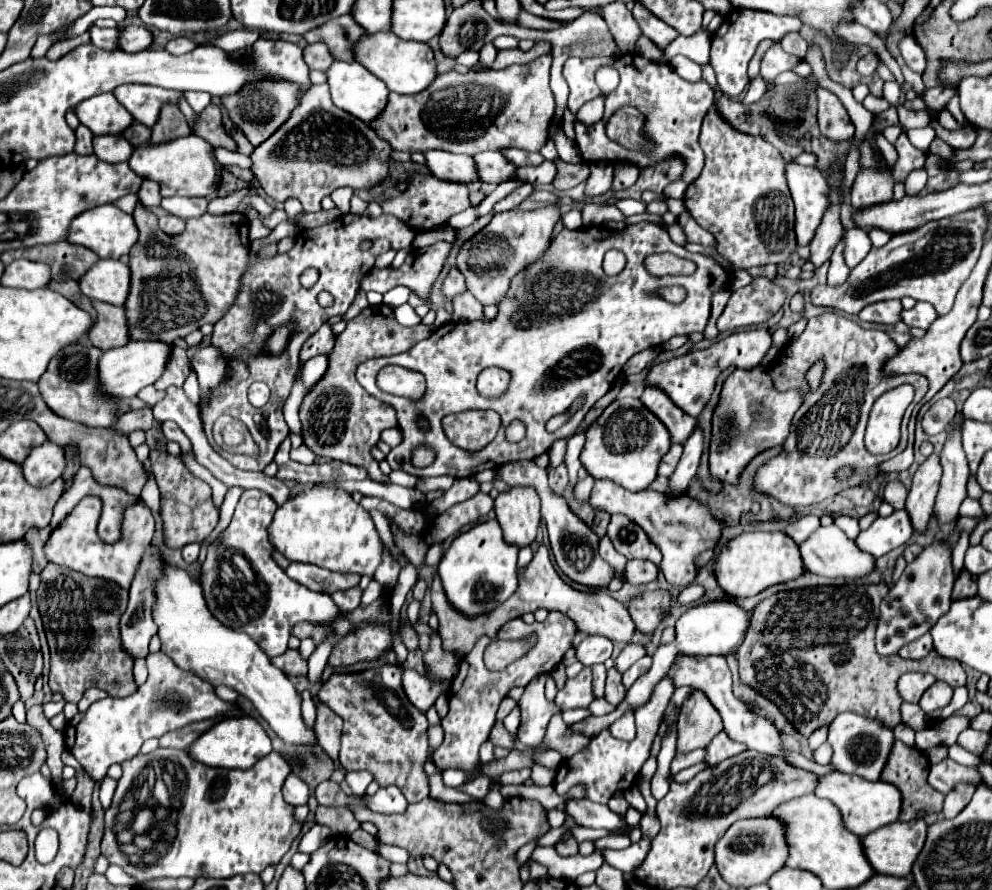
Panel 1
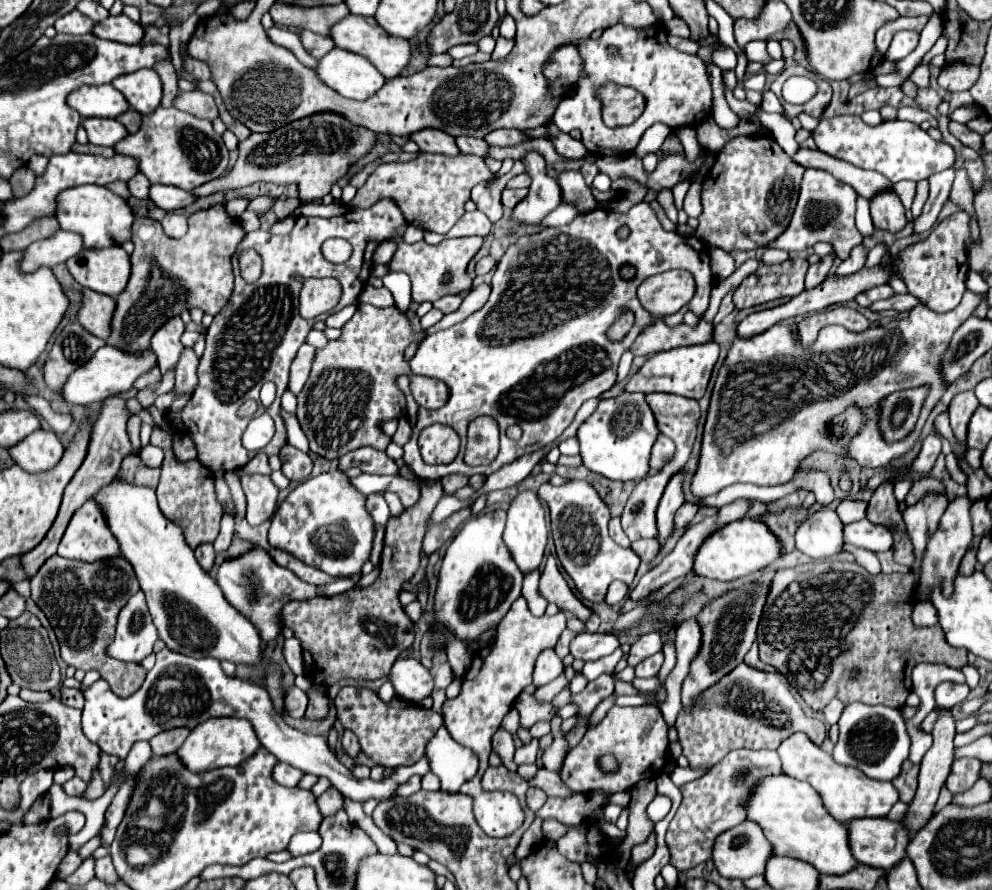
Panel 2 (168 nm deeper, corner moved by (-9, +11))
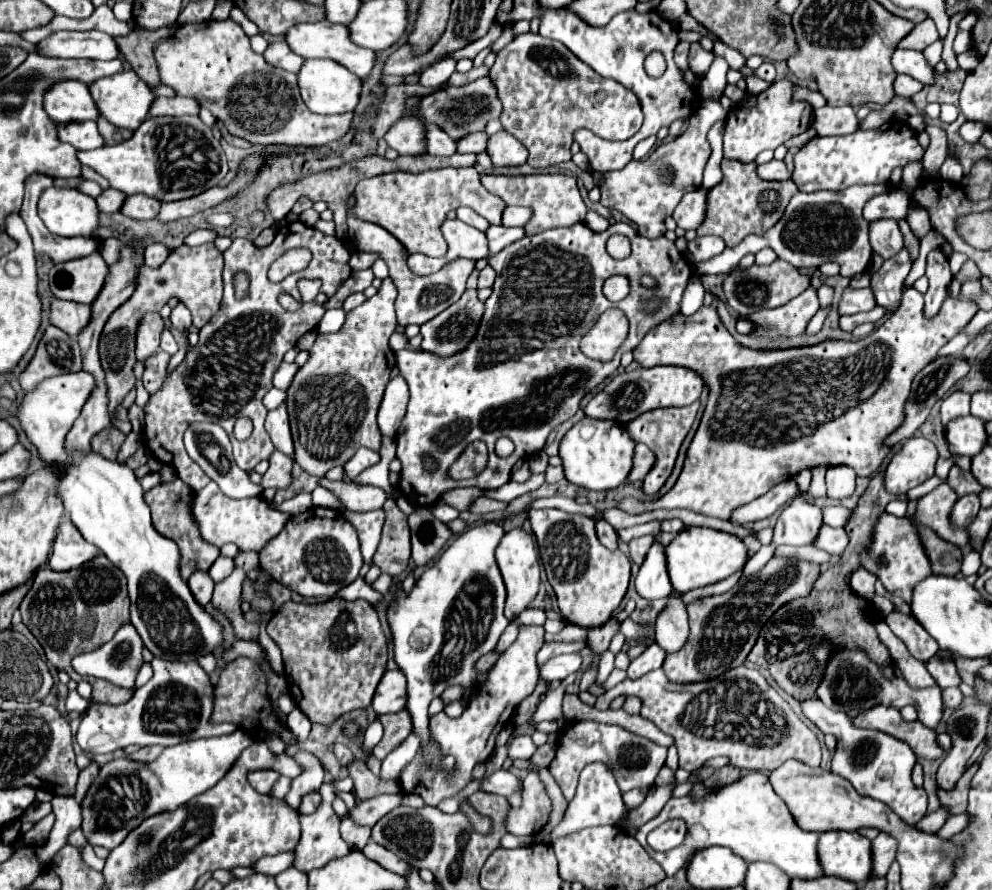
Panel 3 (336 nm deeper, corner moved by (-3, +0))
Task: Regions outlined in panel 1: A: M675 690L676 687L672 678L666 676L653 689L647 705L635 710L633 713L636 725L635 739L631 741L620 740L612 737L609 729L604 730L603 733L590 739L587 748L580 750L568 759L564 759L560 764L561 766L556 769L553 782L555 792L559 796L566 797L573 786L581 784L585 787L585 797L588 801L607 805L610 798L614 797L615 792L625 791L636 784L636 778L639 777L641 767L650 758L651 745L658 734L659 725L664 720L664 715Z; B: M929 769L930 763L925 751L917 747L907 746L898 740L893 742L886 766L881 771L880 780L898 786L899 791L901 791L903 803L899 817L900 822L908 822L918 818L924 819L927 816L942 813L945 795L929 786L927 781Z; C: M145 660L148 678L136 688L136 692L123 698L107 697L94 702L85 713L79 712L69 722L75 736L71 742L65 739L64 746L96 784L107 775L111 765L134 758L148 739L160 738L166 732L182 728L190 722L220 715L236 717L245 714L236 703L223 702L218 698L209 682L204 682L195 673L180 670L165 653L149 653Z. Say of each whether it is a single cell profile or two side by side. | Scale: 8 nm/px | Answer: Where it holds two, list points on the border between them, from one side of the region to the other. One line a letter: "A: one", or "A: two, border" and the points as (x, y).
A: one
B: one
C: one

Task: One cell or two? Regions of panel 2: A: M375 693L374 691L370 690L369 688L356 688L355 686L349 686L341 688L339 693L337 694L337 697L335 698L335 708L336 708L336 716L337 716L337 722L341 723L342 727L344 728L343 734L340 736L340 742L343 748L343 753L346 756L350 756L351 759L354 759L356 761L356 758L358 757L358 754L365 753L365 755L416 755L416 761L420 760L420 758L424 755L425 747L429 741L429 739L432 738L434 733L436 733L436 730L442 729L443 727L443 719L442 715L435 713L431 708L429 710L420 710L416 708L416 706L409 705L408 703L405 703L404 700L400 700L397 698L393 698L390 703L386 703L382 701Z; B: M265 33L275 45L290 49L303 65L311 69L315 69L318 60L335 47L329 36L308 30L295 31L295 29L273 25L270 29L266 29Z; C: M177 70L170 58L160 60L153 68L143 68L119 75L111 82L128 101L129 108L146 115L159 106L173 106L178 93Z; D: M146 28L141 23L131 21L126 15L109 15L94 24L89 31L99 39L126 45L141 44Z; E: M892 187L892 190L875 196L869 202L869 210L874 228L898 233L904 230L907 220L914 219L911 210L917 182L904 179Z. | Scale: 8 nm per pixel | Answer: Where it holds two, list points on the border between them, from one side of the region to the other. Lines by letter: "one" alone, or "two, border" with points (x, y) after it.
A: two, border (344, 730), (349, 730), (356, 737), (361, 750)
B: two, border (298, 31), (300, 45), (317, 60)
C: two, border (153, 68), (159, 77), (162, 88), (161, 105)
D: one
E: two, border (892, 190), (898, 196), (907, 219)

